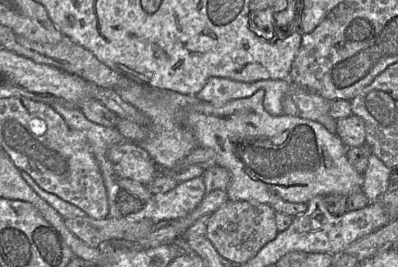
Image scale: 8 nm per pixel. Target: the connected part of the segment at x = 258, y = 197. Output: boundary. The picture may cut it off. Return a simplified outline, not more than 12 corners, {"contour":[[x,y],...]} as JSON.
{"contour":[[264,91],[181,123],[230,173],[228,200],[347,197],[363,175],[318,122]]}

